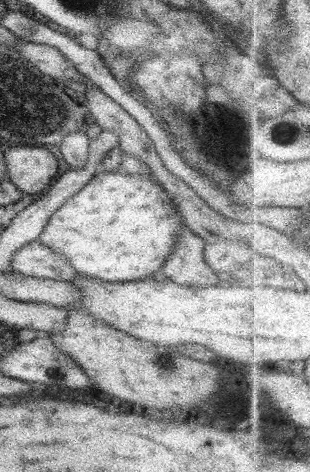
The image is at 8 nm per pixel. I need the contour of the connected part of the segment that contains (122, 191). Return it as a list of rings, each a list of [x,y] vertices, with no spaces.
[[[101,169],[82,192],[78,192],[58,212],[52,214],[38,240],[55,253],[66,256],[80,275],[98,276],[102,281],[114,283],[144,281],[152,278],[152,274],[158,272],[171,256],[182,224],[183,218],[177,204],[169,199],[169,193],[158,181],[141,174],[129,175],[121,170],[113,172]]]

